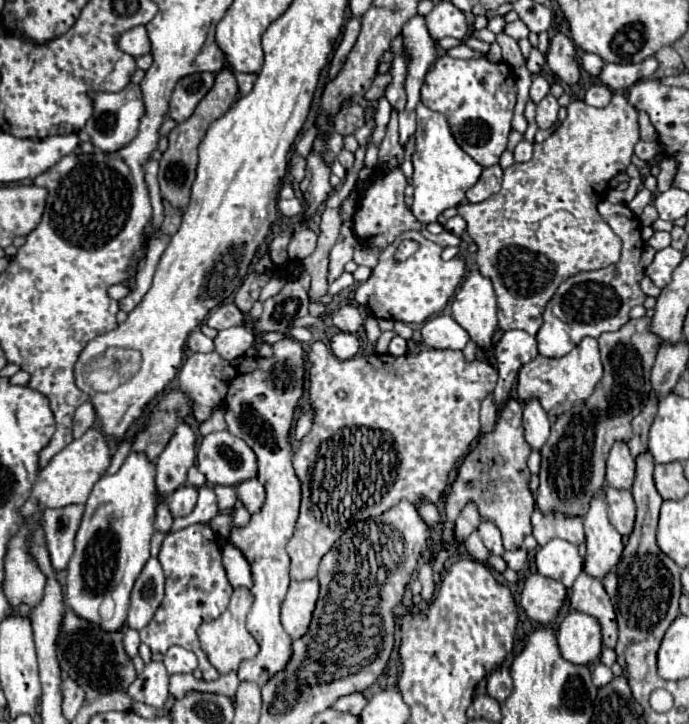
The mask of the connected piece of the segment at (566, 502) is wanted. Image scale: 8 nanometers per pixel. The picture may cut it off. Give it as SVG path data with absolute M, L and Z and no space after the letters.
M650 318L628 320L620 330L606 332L598 338L600 356L604 364L604 376L596 386L596 392L580 408L572 408L558 416L546 446L542 446L540 486L536 494L536 506L542 514L586 514L590 498L604 486L604 464L610 446L616 440L628 442L632 438L630 420L644 408L650 392L650 368L654 354L660 348L660 338L652 332Z

